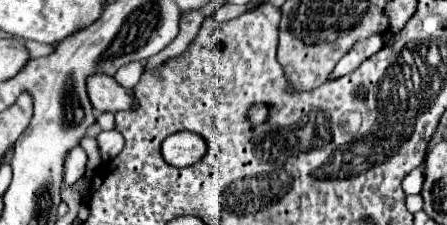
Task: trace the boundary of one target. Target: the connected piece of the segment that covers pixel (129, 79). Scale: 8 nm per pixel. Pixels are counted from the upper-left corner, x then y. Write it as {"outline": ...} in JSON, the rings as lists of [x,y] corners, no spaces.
{"outline":[[[130,62],[130,64],[122,66],[122,68],[116,72],[114,78],[116,78],[116,82],[118,82],[120,86],[124,86],[126,90],[132,90],[132,88],[140,82],[142,72],[144,72],[144,64],[142,64],[142,62]]]}

